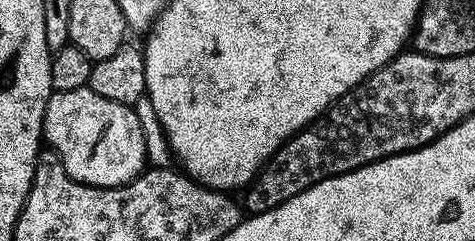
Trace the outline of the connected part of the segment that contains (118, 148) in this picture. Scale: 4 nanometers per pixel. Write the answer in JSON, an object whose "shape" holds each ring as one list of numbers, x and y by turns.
{"shape":[[88,87,63,93,51,92,44,111,42,136,45,144,58,156,64,171,68,171,72,179,85,185,115,189,118,185,126,185,134,180,148,165,144,127,140,127,140,119,136,115,134,106,112,103,112,99,104,99,104,95,96,95,96,91]]}

